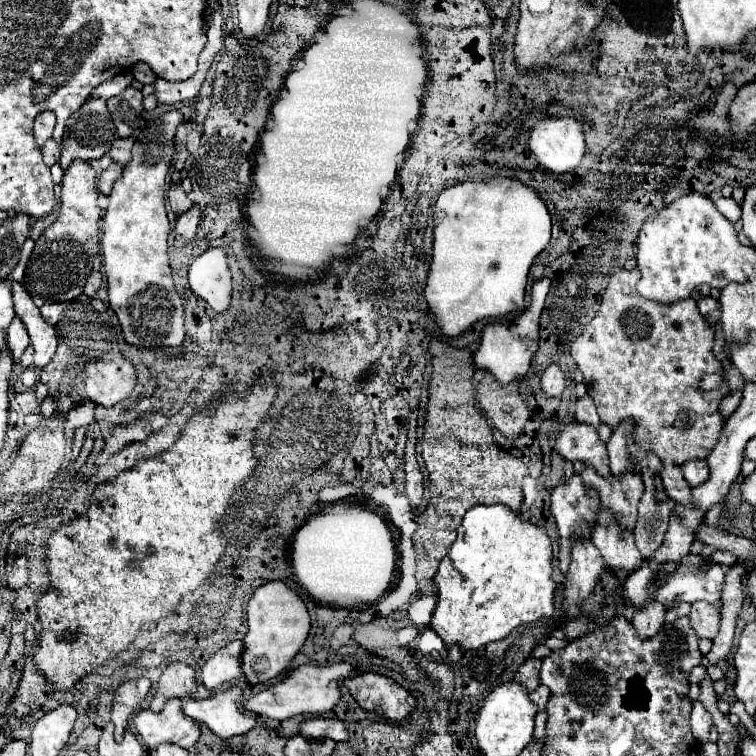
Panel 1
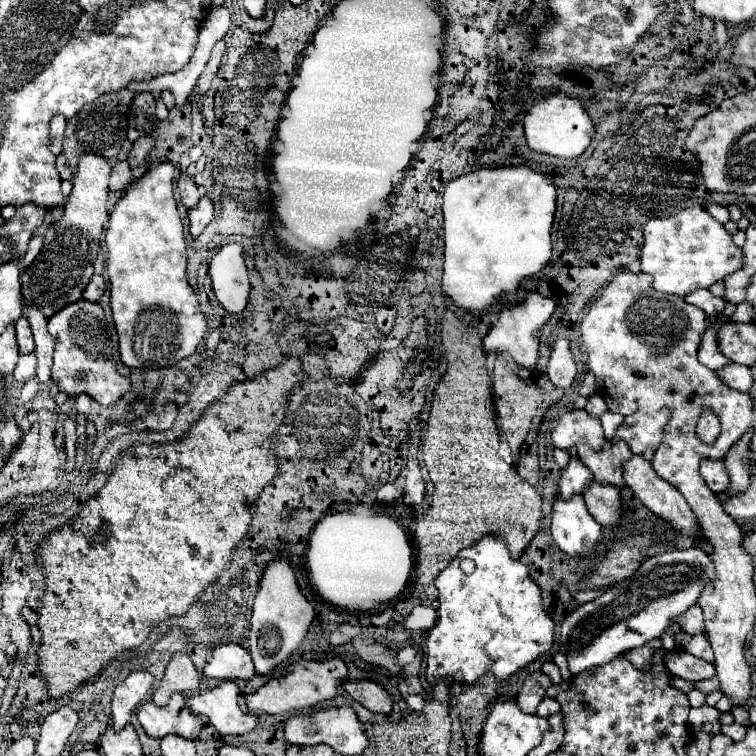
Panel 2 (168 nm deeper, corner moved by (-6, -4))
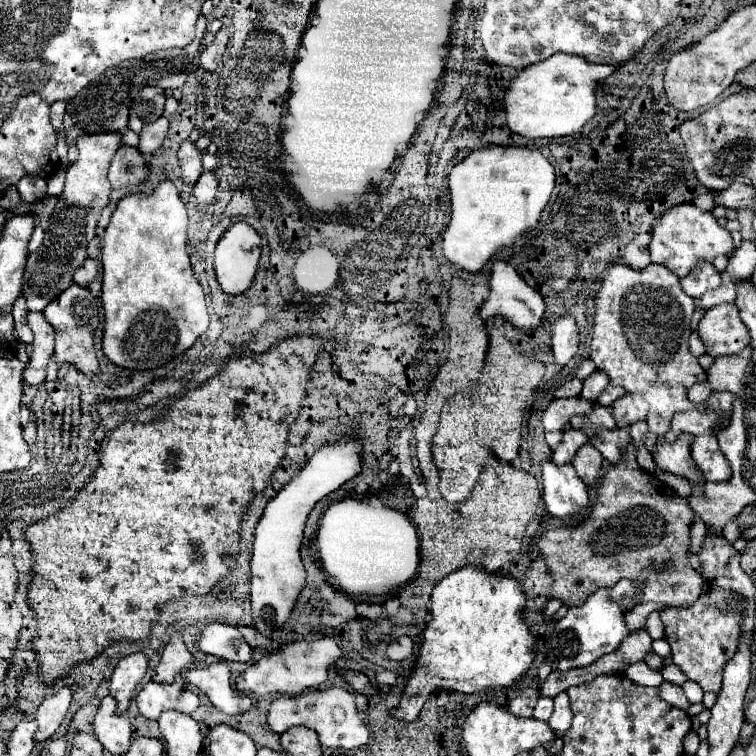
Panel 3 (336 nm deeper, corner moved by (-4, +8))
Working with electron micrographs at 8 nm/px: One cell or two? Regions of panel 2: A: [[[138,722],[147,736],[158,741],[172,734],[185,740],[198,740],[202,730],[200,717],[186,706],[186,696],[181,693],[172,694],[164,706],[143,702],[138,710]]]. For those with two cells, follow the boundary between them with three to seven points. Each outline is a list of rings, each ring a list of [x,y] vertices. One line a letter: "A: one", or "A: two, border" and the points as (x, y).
A: one

